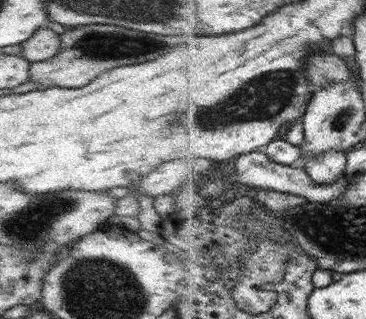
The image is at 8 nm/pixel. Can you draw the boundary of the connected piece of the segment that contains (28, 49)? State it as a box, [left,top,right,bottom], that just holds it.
[21,27,61,63]

